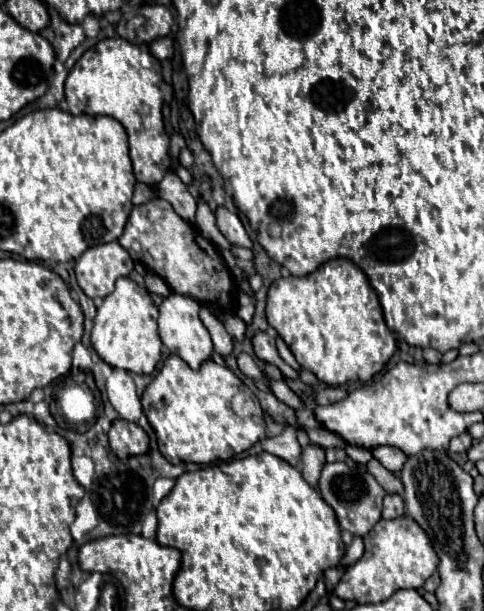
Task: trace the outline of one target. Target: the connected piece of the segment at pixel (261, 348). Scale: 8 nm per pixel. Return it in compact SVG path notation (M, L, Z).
M257 331L257 333L253 335L251 343L253 343L255 355L257 355L261 361L277 365L277 367L281 369L281 373L283 373L285 377L289 377L289 379L299 379L299 375L297 375L297 373L295 373L281 357L279 357L277 347L275 347L275 339L273 339L271 335L267 335L265 331Z

